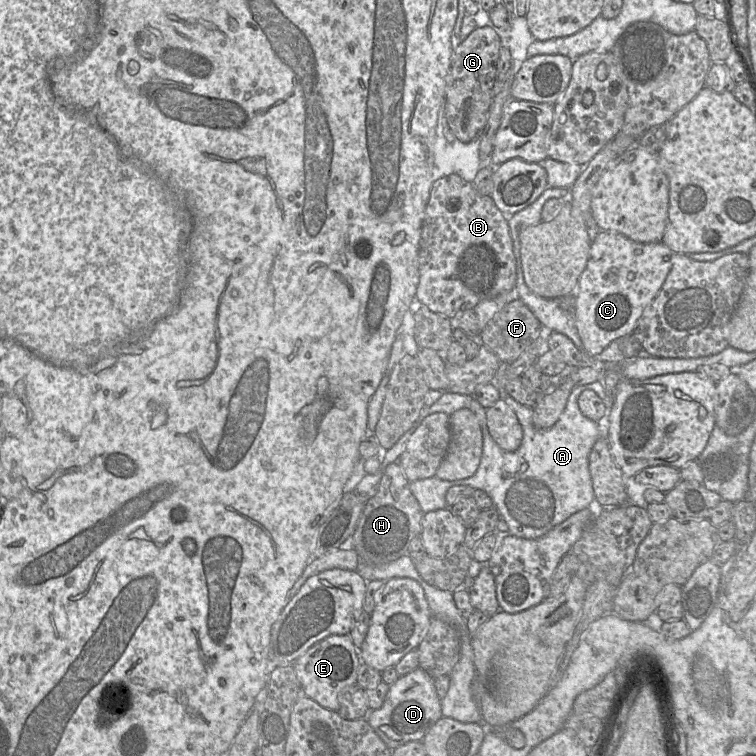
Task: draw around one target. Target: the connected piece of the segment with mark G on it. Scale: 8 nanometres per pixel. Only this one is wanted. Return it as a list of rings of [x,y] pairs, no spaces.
[[[480,27],[464,39],[452,52],[445,88],[444,113],[458,141],[468,143],[485,128],[494,98],[501,39],[492,27]]]

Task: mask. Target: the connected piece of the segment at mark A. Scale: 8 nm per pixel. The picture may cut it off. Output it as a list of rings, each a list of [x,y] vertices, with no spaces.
[[[600,381],[575,386],[559,420],[546,430],[534,427],[533,408],[518,403],[504,390],[500,390],[501,398],[513,409],[523,429],[521,445],[513,452],[504,451],[493,440],[487,427],[486,409],[473,396],[443,392],[440,399],[433,405],[423,407],[413,426],[386,451],[377,472],[384,472],[389,464],[398,462],[409,438],[428,415],[443,412],[450,416],[459,409],[467,408],[475,414],[482,430],[483,452],[476,473],[469,478],[455,481],[442,480],[436,475],[416,480],[410,482],[411,492],[418,500],[422,511],[426,513],[448,508],[445,496],[452,486],[469,485],[475,489],[484,490],[492,498],[500,518],[507,523],[509,534],[526,539],[539,538],[575,512],[595,505],[595,494],[589,471],[589,454],[600,437],[608,439],[609,416],[608,420],[603,417],[596,423],[581,413],[578,398],[585,390],[596,392],[607,410],[613,406],[613,398],[607,395]]]

